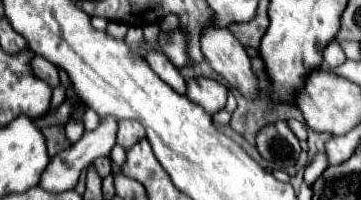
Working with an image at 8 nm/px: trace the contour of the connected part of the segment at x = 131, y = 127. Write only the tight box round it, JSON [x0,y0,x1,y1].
[118,120,146,150]

